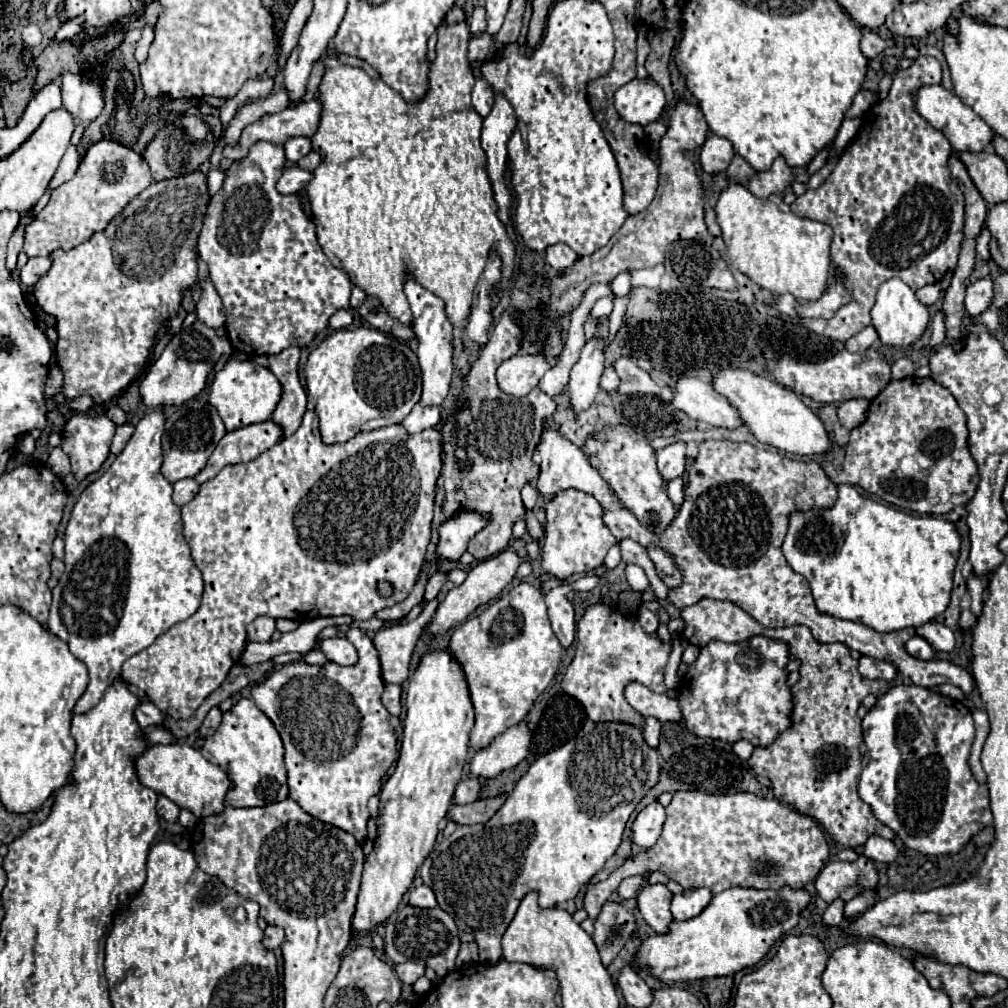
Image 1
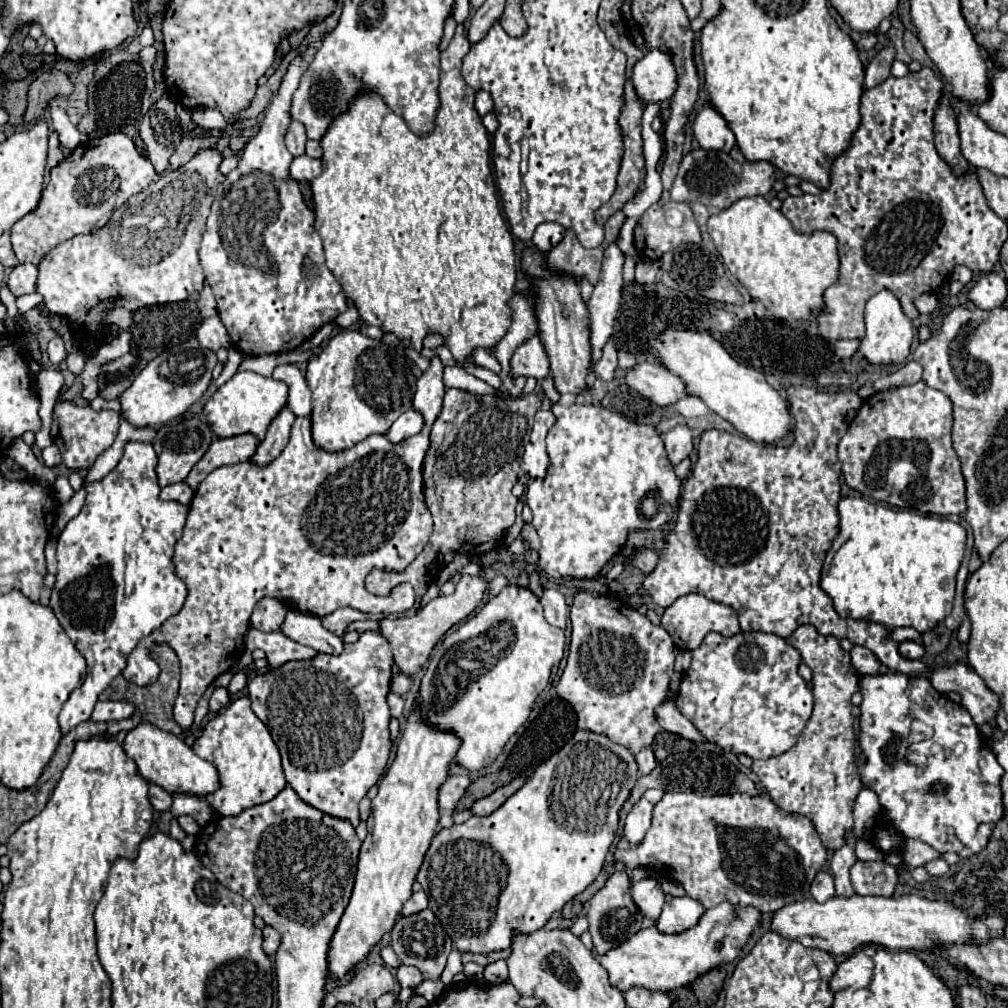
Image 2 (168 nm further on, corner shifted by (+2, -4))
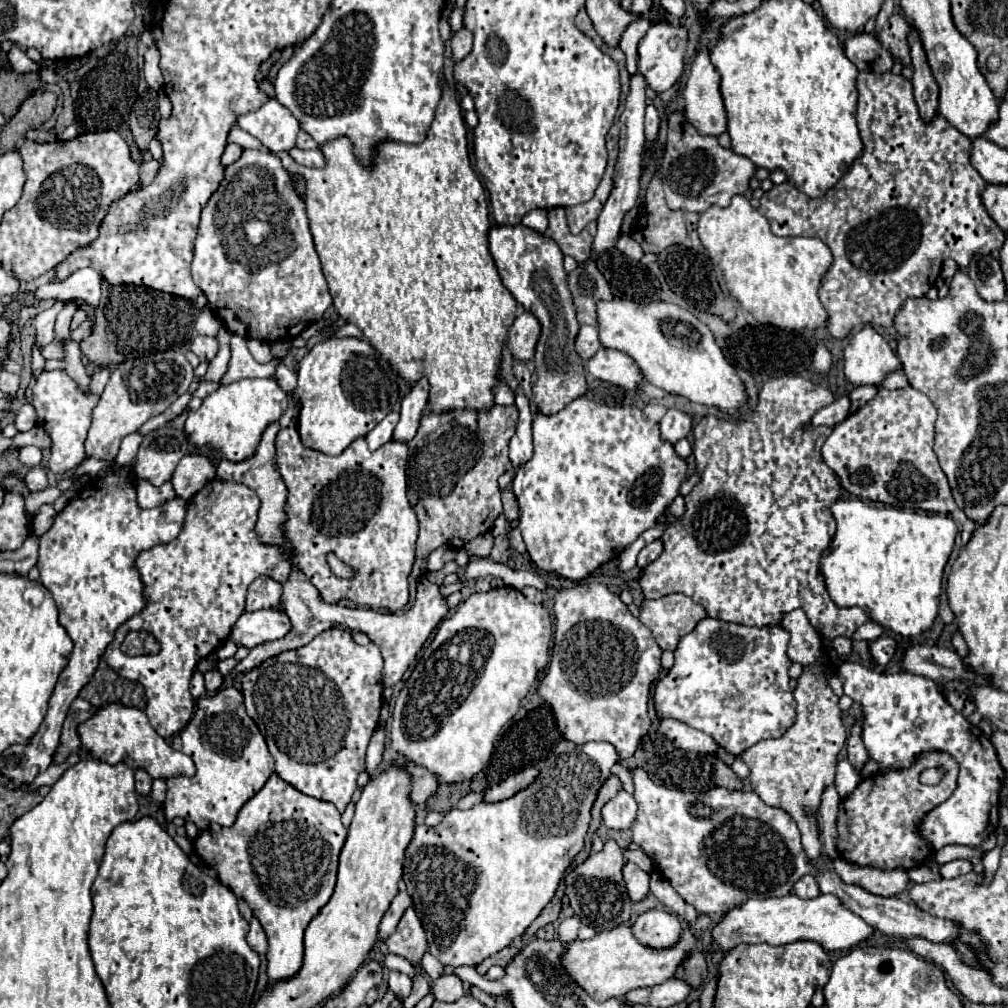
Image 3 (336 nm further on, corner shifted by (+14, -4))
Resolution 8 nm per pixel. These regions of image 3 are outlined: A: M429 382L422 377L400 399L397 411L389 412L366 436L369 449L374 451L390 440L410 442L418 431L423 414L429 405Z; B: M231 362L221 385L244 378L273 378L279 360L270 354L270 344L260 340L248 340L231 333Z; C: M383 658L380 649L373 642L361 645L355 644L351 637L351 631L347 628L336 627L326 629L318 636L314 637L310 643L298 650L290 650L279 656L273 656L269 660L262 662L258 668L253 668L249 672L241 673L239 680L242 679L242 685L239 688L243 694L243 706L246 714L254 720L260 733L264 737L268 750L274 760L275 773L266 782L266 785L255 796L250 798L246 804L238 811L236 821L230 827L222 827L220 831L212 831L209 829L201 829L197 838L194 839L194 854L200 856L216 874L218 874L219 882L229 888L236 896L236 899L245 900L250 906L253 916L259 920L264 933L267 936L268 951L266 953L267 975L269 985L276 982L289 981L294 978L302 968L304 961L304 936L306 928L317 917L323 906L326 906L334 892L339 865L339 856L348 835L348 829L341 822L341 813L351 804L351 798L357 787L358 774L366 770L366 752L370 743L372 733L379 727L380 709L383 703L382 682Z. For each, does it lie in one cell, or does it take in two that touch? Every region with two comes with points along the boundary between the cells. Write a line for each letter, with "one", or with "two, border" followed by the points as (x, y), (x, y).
A: two, border (398, 410), (399, 418), (392, 432), (393, 438)
B: two, border (247, 341), (247, 349), (259, 363), (267, 363), (273, 359)
C: two, border (274, 773), (303, 793), (318, 800), (329, 801), (341, 812)

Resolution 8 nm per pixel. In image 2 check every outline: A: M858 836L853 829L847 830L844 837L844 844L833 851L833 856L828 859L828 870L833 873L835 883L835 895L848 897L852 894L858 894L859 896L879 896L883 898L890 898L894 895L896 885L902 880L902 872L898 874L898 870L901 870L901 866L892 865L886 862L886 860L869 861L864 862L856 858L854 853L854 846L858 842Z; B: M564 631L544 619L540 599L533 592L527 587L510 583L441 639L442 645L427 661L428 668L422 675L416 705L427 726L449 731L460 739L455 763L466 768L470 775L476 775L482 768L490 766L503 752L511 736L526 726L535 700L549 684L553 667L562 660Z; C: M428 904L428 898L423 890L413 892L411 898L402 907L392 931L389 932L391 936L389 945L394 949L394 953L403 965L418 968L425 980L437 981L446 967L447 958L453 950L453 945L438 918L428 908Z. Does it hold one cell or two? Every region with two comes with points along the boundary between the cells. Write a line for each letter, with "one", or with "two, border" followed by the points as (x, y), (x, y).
A: two, border (857, 859), (848, 871), (850, 883), (855, 892)
B: one
C: two, border (427, 908), (425, 907), (409, 915), (400, 916)

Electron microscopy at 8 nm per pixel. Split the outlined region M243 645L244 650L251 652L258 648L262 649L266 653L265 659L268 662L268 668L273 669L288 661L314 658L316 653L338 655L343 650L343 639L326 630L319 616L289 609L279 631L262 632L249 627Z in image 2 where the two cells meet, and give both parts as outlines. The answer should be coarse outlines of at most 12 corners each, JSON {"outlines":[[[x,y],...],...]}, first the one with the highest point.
{"outlines":[[[289,609],[279,632],[316,653],[338,655],[343,639],[315,614]],[[249,627],[243,645],[262,649],[269,669],[316,656],[279,631]]]}

